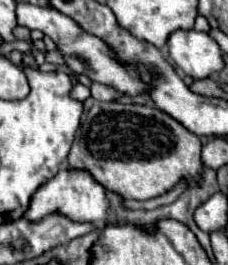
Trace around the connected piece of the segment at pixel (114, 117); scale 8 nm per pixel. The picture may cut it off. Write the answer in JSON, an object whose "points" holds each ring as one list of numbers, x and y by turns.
{"points":[[85,99,81,127,69,153,69,169,87,169,107,191,123,199,153,199,167,193,179,177,199,179,201,143,179,121,157,107]]}

